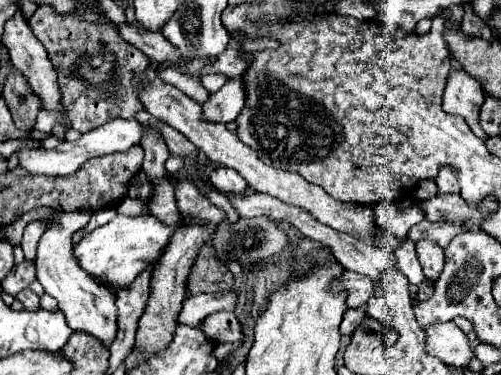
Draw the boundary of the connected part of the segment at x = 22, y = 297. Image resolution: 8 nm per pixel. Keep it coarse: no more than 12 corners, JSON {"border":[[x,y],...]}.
{"border":[[30,289],[20,291],[16,299],[30,311],[40,307],[38,295]]}

